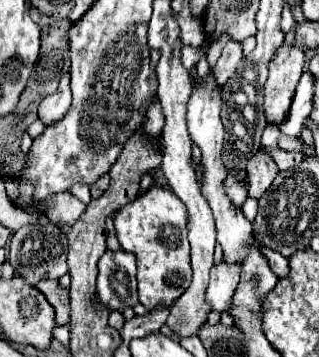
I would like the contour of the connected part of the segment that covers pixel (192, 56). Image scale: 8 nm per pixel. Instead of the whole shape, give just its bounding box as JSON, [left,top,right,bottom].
[180,47,200,69]

